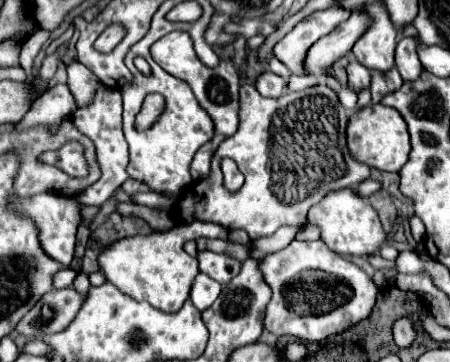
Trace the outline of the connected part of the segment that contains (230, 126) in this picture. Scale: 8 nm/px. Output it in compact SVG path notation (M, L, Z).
M170 32L164 38L160 38L152 46L152 58L167 72L188 82L192 92L198 92L200 106L210 114L210 118L216 124L216 134L214 134L212 142L208 142L196 152L190 165L192 180L194 182L204 180L208 176L208 172L210 172L210 160L212 160L212 154L216 152L218 144L224 142L228 136L232 136L240 126L240 116L238 116L238 108L240 108L240 100L238 100L240 74L238 74L238 68L234 66L232 60L220 60L220 66L216 66L216 68L208 68L208 66L200 64L200 58L192 48L190 36L186 32Z

